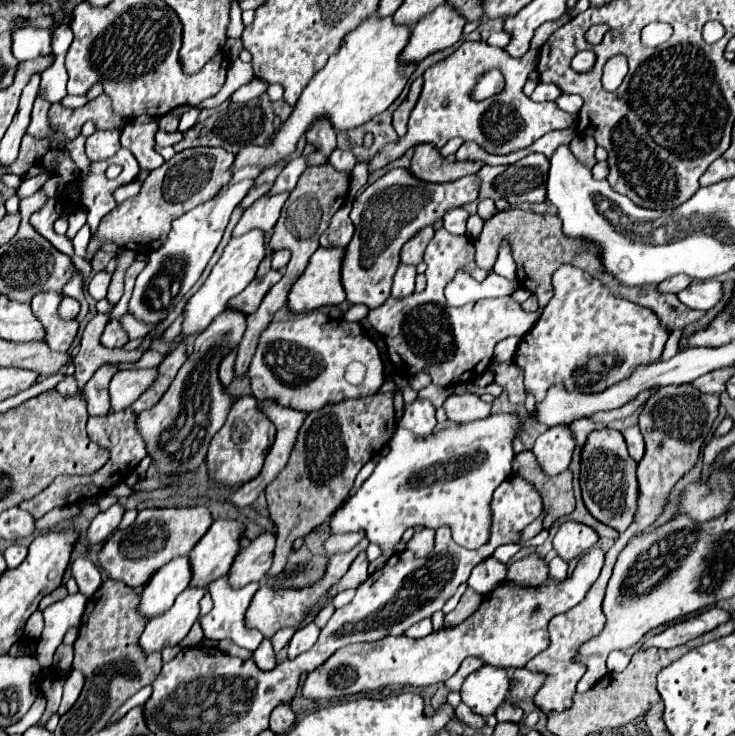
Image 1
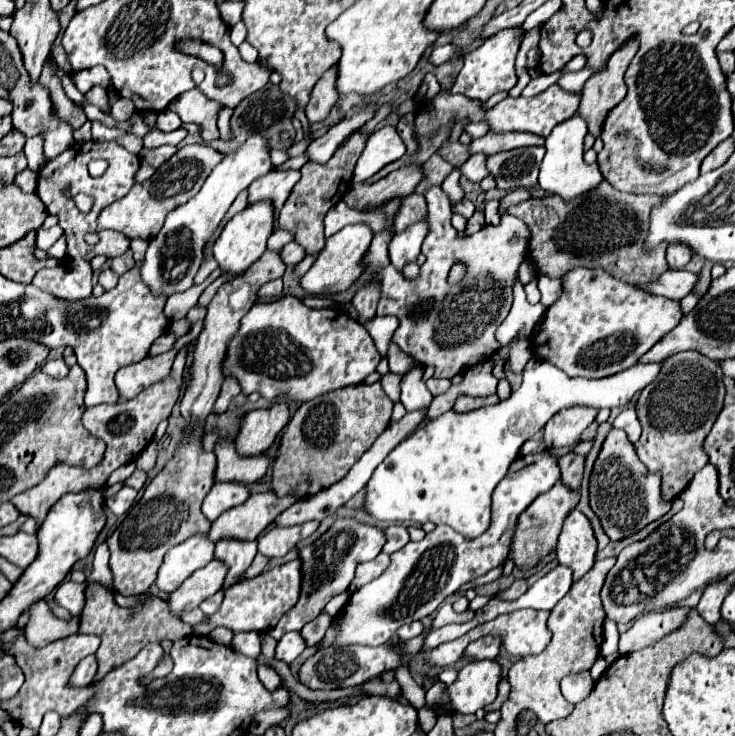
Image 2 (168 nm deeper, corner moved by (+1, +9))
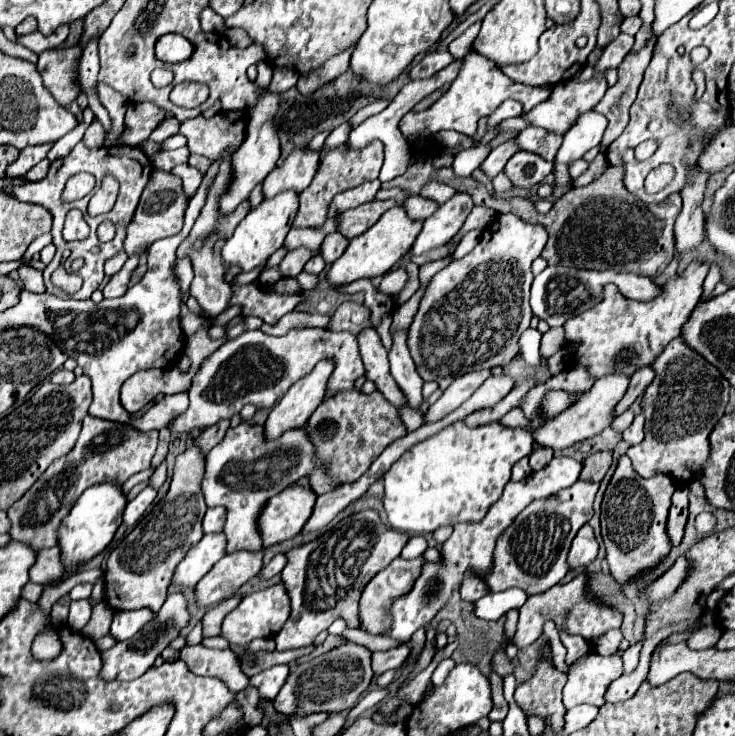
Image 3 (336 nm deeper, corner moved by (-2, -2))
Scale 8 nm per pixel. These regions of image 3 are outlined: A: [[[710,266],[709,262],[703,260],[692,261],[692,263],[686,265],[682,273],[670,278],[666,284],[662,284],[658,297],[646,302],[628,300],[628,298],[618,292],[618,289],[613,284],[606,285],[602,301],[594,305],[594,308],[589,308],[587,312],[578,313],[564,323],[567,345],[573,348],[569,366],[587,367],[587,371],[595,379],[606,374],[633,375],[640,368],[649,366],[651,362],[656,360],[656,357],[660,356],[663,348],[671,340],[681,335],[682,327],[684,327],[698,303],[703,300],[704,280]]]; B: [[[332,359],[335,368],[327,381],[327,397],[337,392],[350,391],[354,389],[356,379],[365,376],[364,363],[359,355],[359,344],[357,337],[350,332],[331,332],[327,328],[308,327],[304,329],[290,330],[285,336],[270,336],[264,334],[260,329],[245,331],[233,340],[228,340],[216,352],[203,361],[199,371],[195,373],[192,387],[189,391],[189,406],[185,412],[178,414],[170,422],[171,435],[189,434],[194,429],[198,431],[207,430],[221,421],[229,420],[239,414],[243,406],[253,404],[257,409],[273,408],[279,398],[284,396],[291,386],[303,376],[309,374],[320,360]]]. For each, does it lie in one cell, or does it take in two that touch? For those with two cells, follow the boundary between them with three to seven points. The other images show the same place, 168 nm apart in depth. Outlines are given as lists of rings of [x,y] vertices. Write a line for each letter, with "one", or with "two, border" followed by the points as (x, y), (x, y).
A: one
B: one

